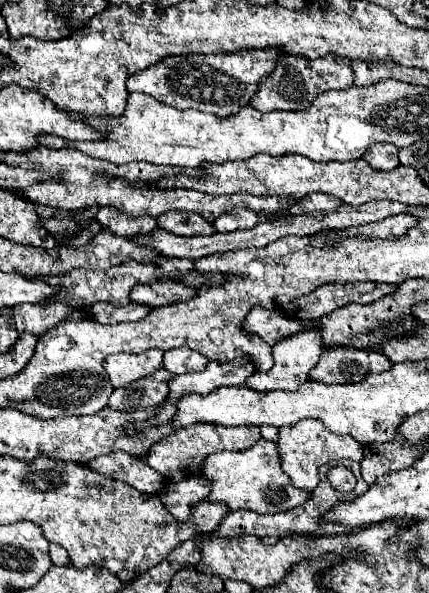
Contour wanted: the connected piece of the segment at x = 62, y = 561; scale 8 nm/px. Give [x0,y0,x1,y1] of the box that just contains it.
[49,543,69,565]

